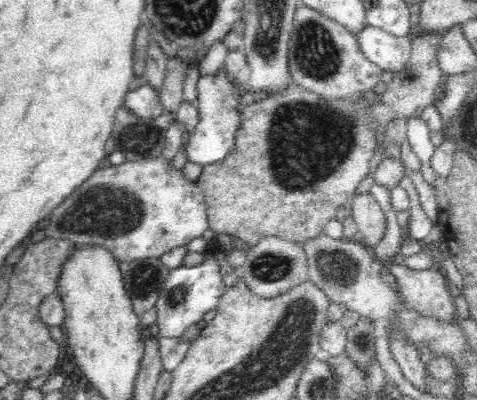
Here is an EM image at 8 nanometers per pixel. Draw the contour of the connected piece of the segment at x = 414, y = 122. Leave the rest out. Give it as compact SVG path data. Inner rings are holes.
M410 117L407 120L407 140L421 163L421 171L425 179L435 175L431 168L431 158L435 146L430 138L431 130L420 117Z

